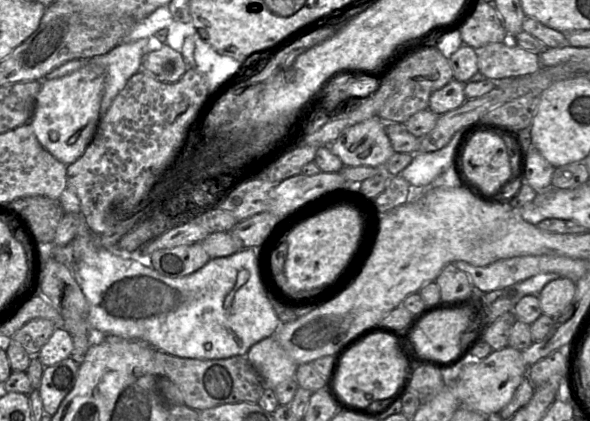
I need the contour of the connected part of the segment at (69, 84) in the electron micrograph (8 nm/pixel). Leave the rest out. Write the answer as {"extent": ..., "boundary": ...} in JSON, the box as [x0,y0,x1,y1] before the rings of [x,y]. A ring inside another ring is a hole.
{"extent":[28,67,103,166],"boundary":[[[85,67],[60,78],[41,81],[34,113],[28,123],[39,143],[67,166],[83,155],[95,135],[103,91],[103,75]]]}

